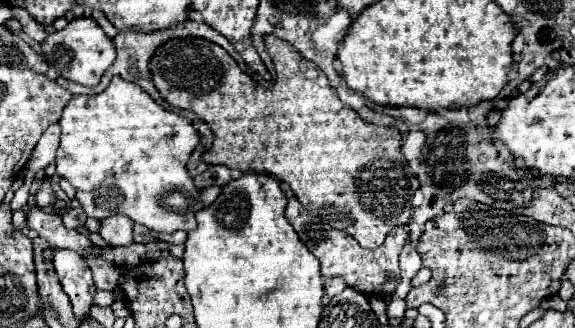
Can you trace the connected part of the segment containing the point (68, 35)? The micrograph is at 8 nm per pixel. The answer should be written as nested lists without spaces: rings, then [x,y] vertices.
[[[76,17],[72,19],[64,29],[50,33],[42,43],[42,55],[46,63],[64,79],[86,85],[86,87],[96,87],[100,83],[100,77],[104,71],[114,63],[116,59],[116,49],[110,37],[98,27],[98,23],[92,17]]]

